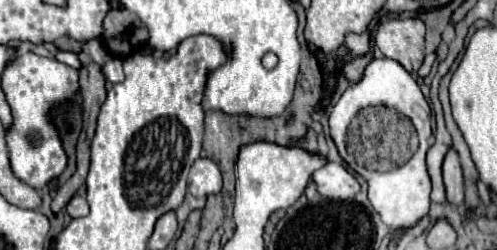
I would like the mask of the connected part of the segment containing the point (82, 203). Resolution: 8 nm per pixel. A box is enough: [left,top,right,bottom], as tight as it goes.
[66,196,88,218]

